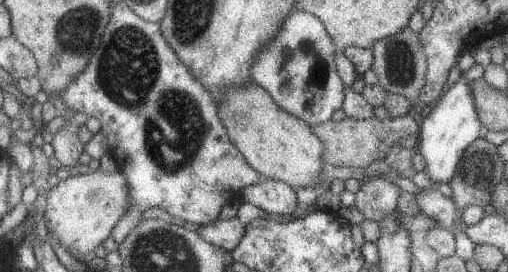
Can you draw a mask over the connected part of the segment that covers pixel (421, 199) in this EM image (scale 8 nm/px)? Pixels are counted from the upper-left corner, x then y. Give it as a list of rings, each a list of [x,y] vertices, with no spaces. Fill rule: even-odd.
[[[434,187],[421,189],[421,193],[414,195],[415,203],[419,205],[421,214],[432,218],[435,226],[455,233],[463,226],[462,212],[449,198],[444,197]]]

